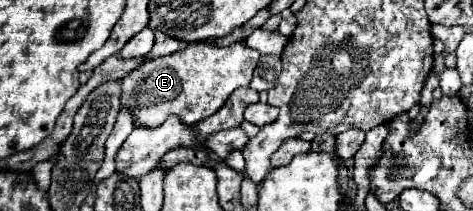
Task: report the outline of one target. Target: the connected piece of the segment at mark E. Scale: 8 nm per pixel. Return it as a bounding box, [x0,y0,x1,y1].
[122,41,260,127]

